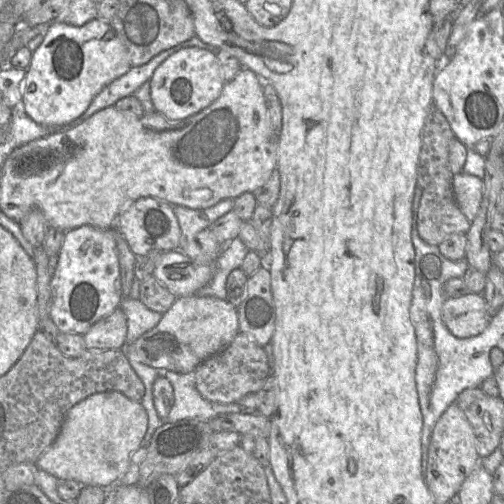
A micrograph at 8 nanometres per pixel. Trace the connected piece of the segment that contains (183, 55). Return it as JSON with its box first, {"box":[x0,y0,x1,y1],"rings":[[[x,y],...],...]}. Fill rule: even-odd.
{"box":[150,47,225,120],"rings":[[[198,47],[182,48],[171,54],[154,71],[150,93],[157,112],[170,120],[182,120],[212,104],[221,94],[225,78],[214,52]]]}

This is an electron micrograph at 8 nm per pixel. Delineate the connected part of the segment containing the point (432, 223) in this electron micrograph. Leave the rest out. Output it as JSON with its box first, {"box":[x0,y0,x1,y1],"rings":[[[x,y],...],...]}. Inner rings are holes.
{"box":[414,167,471,245],"rings":[[[444,167],[432,177],[429,177],[427,186],[422,191],[417,214],[414,214],[415,229],[420,238],[431,245],[439,245],[449,235],[466,234],[471,221],[463,214],[456,203],[451,184],[451,173]]]}

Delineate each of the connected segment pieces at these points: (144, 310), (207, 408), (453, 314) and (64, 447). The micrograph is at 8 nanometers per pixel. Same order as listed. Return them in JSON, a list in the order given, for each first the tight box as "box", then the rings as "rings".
[{"box":[119,298,162,344],"rings":[[[123,298],[119,308],[127,320],[125,342],[130,344],[143,333],[154,328],[162,318],[162,314],[147,308],[139,299]]]},{"box":[158,369,257,421],"rings":[[[166,369],[158,371],[171,383],[174,392],[174,403],[166,421],[184,418],[209,421],[220,414],[257,412],[257,395],[254,393],[228,404],[211,402],[197,391],[193,372],[177,373]]]},{"box":[442,294,493,338],"rings":[[[481,294],[447,297],[442,305],[442,320],[458,338],[479,335],[488,326],[493,314]]]},{"box":[36,391,148,488],"rings":[[[118,391],[92,394],[71,407],[52,445],[37,459],[36,466],[57,479],[72,479],[82,485],[110,488],[120,482],[130,459],[142,444],[148,415],[140,402]]]}]

